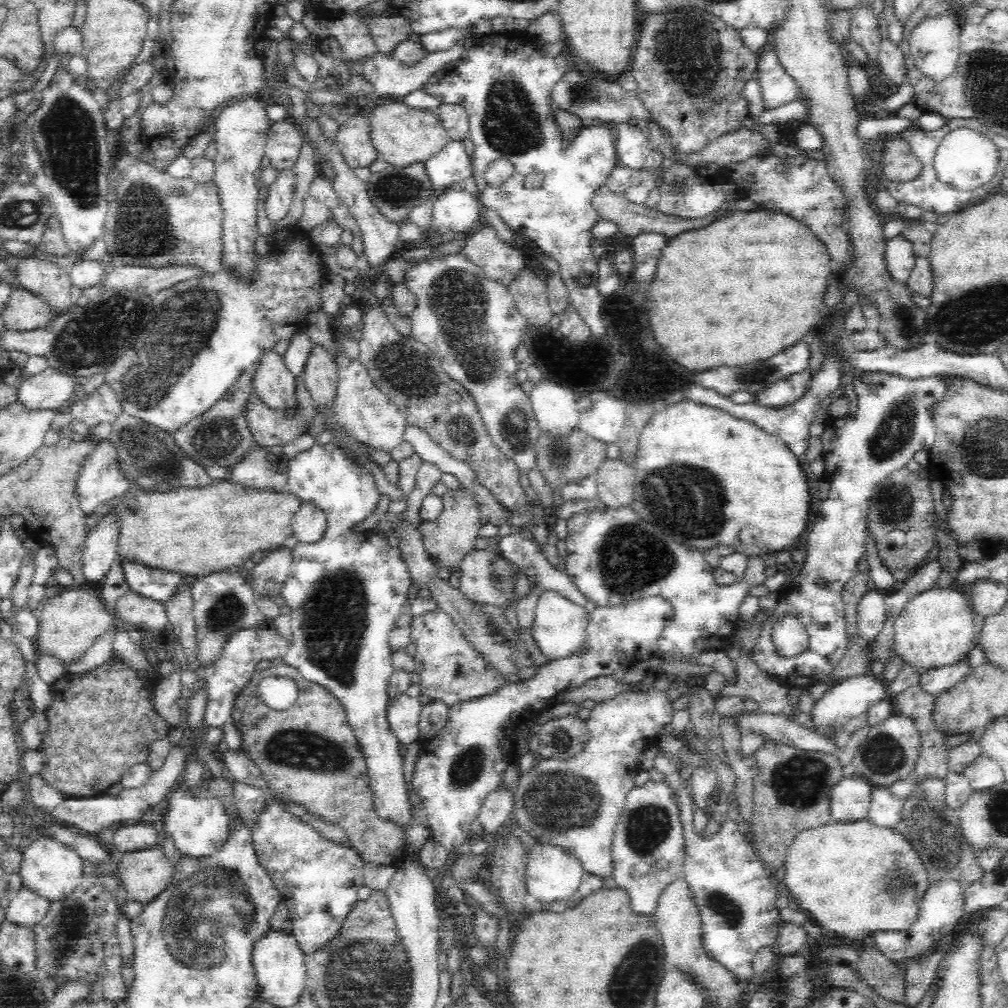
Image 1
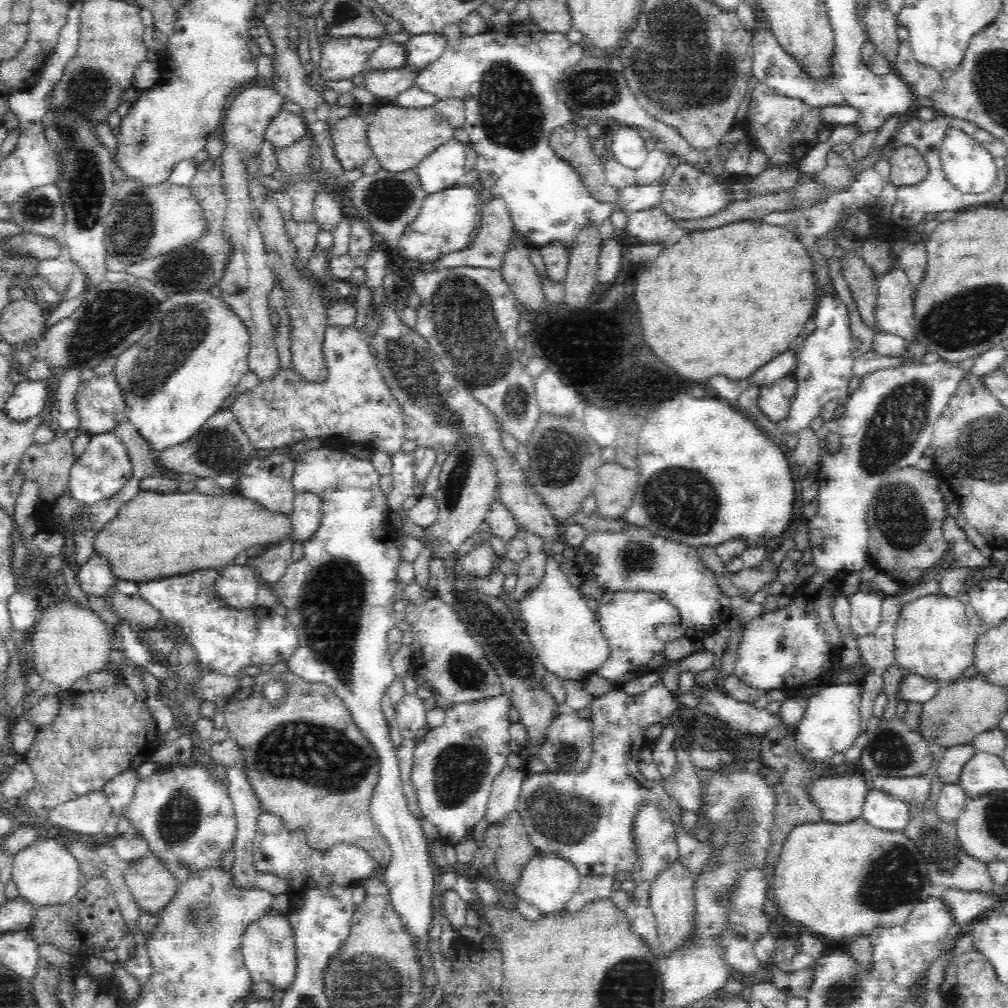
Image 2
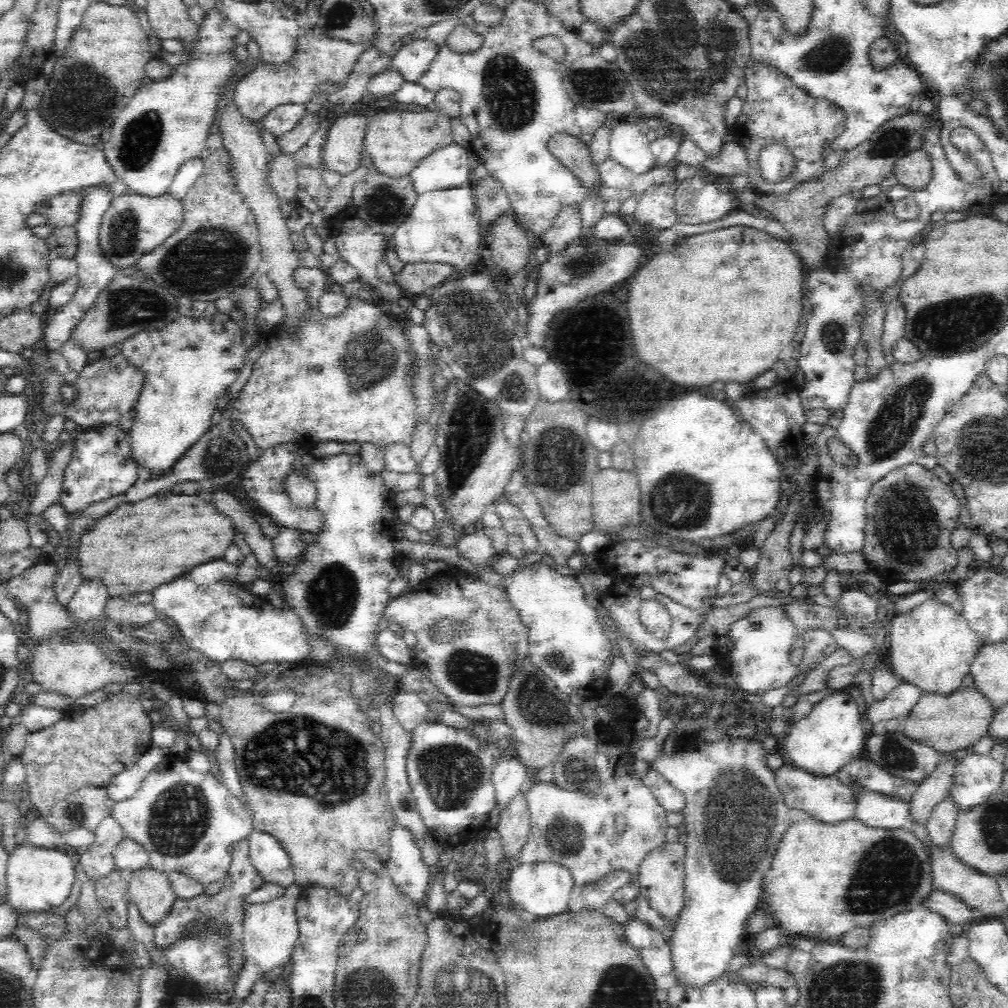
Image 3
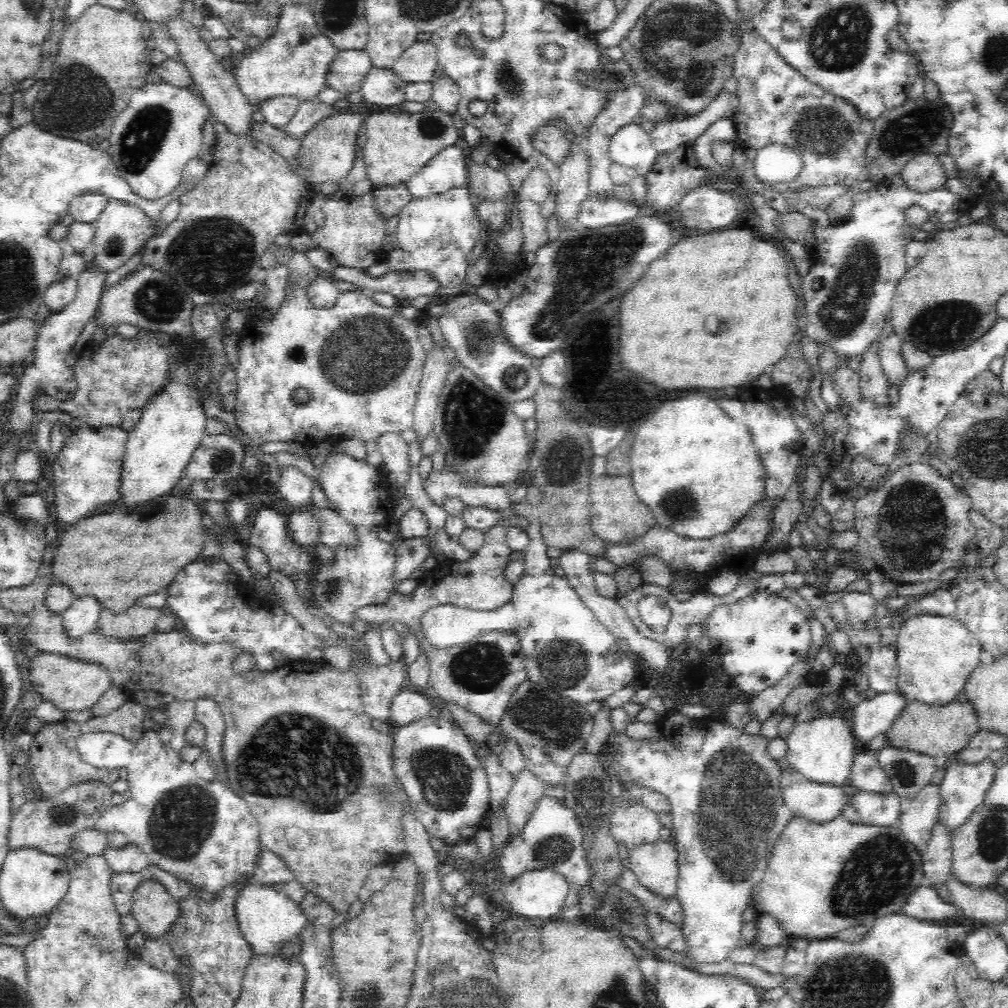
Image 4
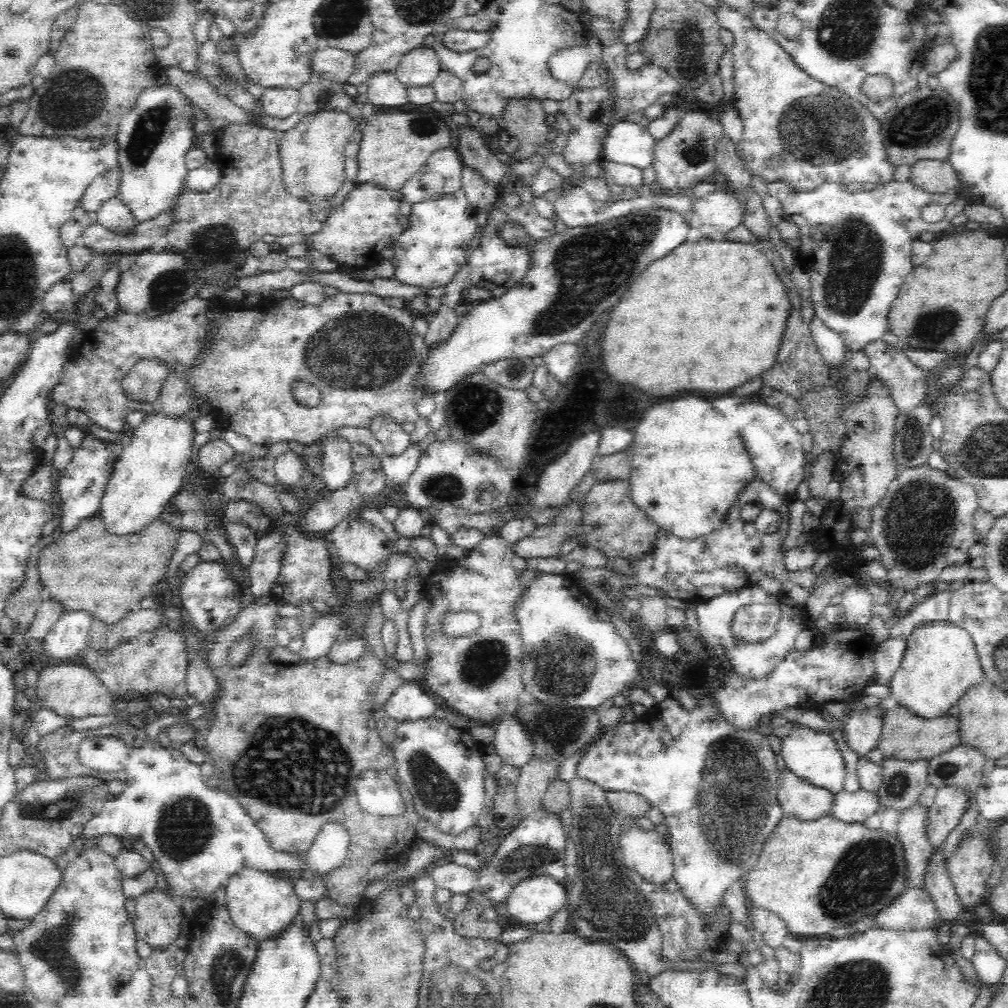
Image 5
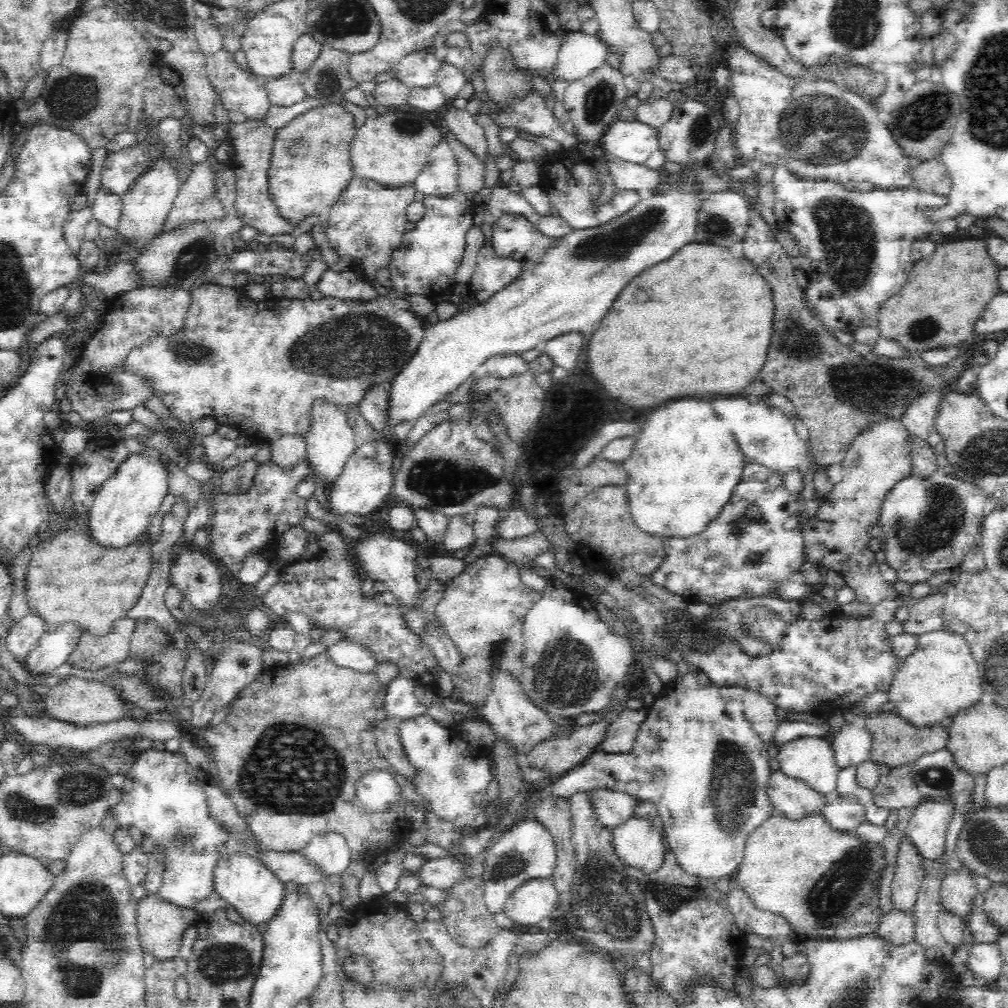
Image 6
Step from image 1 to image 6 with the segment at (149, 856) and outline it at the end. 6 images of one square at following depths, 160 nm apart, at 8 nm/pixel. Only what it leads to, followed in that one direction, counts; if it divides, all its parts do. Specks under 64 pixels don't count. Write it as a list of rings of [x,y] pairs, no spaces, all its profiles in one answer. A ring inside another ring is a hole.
[[[157,894],[146,895],[138,901],[136,906],[136,922],[138,923],[139,943],[144,954],[154,956],[157,962],[172,960],[178,956],[178,950],[184,931],[202,918],[195,909],[172,906],[169,902],[159,898]]]

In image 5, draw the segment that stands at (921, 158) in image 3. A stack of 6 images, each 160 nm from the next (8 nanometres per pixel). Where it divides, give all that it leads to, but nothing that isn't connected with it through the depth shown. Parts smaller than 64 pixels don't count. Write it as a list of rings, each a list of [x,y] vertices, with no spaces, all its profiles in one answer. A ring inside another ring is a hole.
[[[918,160],[910,167],[908,180],[930,194],[940,194],[958,187],[958,175],[947,160]]]

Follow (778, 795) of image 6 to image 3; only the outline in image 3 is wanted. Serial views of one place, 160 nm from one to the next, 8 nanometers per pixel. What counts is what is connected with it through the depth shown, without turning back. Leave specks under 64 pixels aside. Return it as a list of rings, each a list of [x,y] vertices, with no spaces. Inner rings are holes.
[[[788,762],[777,772],[777,785],[783,794],[785,803],[792,809],[806,812],[812,819],[824,824],[836,824],[838,821],[854,818],[857,796],[852,786],[845,785],[836,777],[816,777],[808,772],[791,766]]]

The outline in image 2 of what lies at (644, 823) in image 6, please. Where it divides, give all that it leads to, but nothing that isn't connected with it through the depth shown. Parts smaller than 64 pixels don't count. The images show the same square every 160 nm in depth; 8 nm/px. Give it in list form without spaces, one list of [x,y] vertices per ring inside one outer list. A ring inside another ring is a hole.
[[[680,858],[660,869],[659,873],[651,880],[647,902],[655,916],[656,929],[658,929],[658,937],[660,937],[664,956],[672,952],[674,947],[689,939],[689,934],[693,929],[693,888],[693,875]]]

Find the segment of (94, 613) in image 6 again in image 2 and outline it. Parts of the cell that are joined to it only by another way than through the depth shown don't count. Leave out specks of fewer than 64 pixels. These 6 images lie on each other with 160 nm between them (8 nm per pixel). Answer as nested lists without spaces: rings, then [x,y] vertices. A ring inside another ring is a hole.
[[[141,490],[130,502],[123,504],[118,514],[98,532],[93,540],[93,554],[109,562],[111,575],[115,580],[134,582],[154,582],[170,578],[176,574],[185,575],[196,569],[222,569],[233,564],[240,552],[254,546],[268,547],[290,538],[294,525],[283,514],[274,514],[252,500],[244,500],[237,493],[232,498],[224,496],[204,496],[192,491],[190,494],[161,494]]]

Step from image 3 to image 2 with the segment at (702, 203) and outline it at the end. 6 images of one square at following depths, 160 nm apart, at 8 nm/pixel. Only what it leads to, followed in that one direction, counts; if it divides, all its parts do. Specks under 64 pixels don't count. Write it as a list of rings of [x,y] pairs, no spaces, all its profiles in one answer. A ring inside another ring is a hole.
[[[675,162],[672,176],[662,190],[659,205],[675,221],[694,221],[715,216],[732,201],[731,191],[718,177],[686,162]]]

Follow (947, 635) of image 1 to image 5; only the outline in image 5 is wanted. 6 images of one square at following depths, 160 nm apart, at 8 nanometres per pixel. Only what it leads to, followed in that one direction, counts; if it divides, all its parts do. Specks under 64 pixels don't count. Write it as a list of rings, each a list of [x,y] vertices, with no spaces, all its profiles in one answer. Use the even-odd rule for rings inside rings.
[[[946,620],[930,622],[912,632],[900,668],[889,682],[891,704],[920,719],[938,719],[954,712],[957,703],[974,686],[984,682],[983,668],[976,658],[970,633]]]

